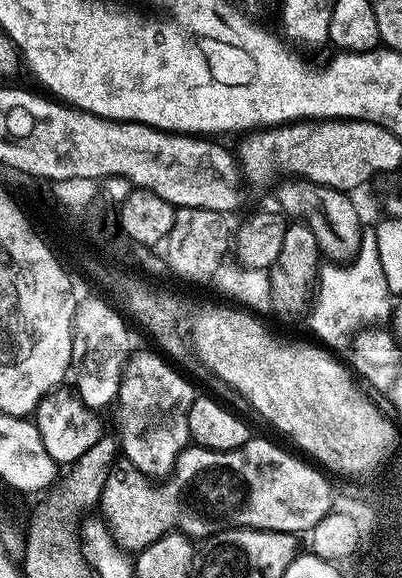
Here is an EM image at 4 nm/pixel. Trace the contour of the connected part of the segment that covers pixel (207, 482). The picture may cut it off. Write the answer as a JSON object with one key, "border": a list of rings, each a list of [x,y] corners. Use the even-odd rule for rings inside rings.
{"border":[[[251,438],[241,448],[226,452],[190,446],[181,451],[173,471],[164,482],[158,483],[161,484],[158,488],[152,488],[149,485],[152,484],[150,479],[142,475],[131,461],[121,458],[116,461],[103,486],[99,512],[117,543],[130,554],[140,552],[172,528],[184,532],[190,538],[204,538],[218,526],[307,534],[315,526],[315,522],[322,520],[334,507],[335,492],[329,489],[323,476],[325,474],[318,467],[308,459],[289,452],[284,452],[279,445],[272,444],[269,440],[257,438]]]}

